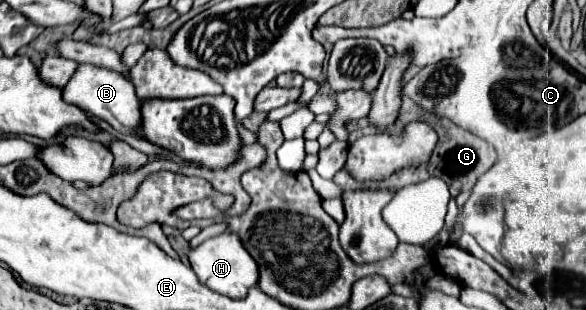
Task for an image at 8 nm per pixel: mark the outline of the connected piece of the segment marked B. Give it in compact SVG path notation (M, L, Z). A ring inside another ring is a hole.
M79 63L75 75L63 87L63 99L67 103L81 107L87 113L93 113L105 119L113 129L117 129L123 135L135 135L135 131L139 129L141 113L139 113L139 99L135 95L135 87L131 81L121 77L117 71Z

